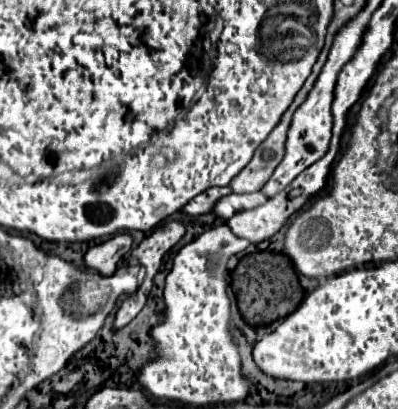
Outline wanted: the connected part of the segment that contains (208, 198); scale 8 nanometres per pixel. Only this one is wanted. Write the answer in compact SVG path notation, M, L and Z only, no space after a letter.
M212 187L210 191L204 191L202 195L196 195L186 207L182 207L184 213L188 215L202 215L202 213L210 213L212 207L216 205L218 199L222 199L224 195L230 195L232 189L230 187Z

